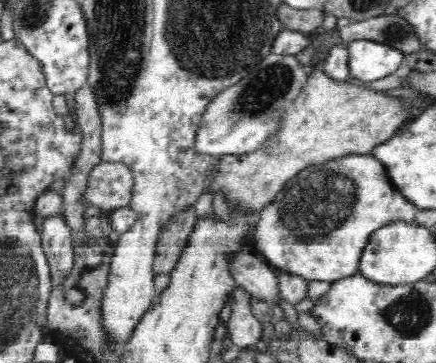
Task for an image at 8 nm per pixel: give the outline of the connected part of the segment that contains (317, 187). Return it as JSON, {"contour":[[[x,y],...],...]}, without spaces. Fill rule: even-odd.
{"contour":[[[371,154],[370,156],[348,155],[347,157],[338,158],[338,160],[334,162],[326,162],[324,165],[310,166],[308,169],[302,170],[296,177],[290,179],[286,186],[283,186],[283,189],[277,193],[271,203],[259,210],[260,217],[255,227],[256,248],[258,249],[258,254],[262,256],[263,260],[269,266],[280,268],[284,273],[295,274],[309,281],[339,281],[340,279],[355,275],[358,272],[360,254],[362,254],[364,246],[368,244],[370,234],[372,234],[376,228],[380,228],[380,226],[388,224],[388,222],[396,222],[398,220],[412,222],[414,216],[416,216],[416,212],[418,212],[418,207],[412,206],[412,203],[408,202],[406,198],[402,198],[400,193],[396,192],[396,190],[392,190],[388,178],[386,178],[386,172],[384,172],[384,168],[382,168],[382,164],[380,164],[378,160],[374,160]],[[290,210],[296,210],[298,216],[294,218]]]}

